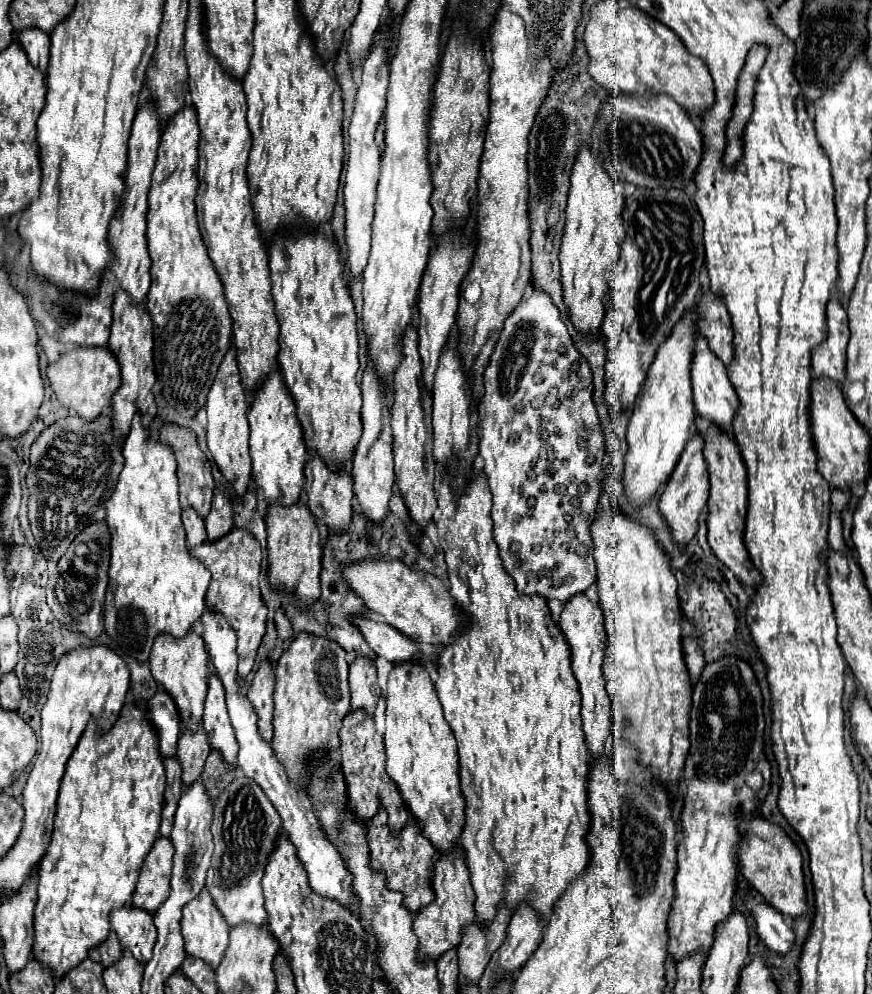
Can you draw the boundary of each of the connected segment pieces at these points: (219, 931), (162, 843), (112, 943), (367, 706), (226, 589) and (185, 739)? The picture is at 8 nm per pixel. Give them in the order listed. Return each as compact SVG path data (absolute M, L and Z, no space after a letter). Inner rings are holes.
M205 889L183 907L181 933L187 955L205 961L211 969L219 967L229 945L229 925Z
M159 837L143 861L131 907L145 909L147 913L155 915L157 907L163 903L163 899L167 899L169 877L171 877L171 857L173 857L171 839Z
M111 931L109 933L109 937L107 937L107 941L103 943L103 945L99 945L97 949L93 949L91 953L89 953L89 957L93 957L95 961L99 961L99 963L103 963L103 967L109 967L109 965L113 965L113 963L117 963L119 959L121 959L121 953L123 949L121 949L121 945L119 945L119 939L117 939L117 935Z
M357 657L351 663L349 689L351 689L351 711L363 709L369 715L373 715L377 701L381 697L381 689L377 683L377 669L369 659Z
M233 529L229 535L217 539L215 543L201 543L191 549L191 557L199 559L211 573L211 585L207 591L207 607L221 613L231 629L237 633L237 675L245 679L253 669L257 647L265 635L267 607L259 593L259 569L261 569L261 547L253 535L245 529Z
M199 729L197 733L181 731L175 757L181 763L181 769L183 769L181 783L185 787L189 787L189 783L195 783L199 779L207 755L209 755L209 739L203 729Z

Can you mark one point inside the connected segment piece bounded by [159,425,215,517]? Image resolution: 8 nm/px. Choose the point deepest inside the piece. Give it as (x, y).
(196, 485)

